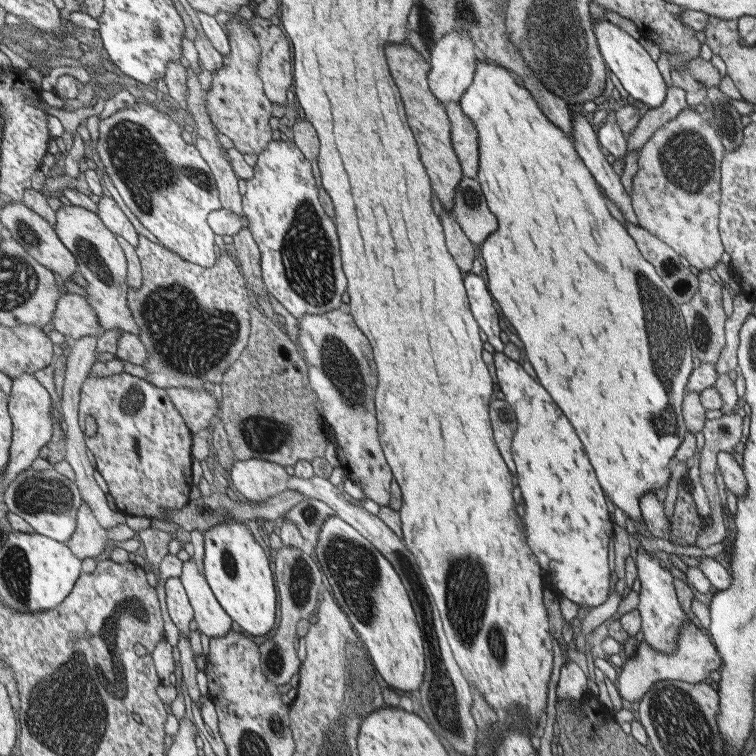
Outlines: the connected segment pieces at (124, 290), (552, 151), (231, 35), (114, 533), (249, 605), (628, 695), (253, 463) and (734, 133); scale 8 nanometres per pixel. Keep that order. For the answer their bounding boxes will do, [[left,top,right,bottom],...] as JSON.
[[54,206,140,335],[458,59,692,522],[206,19,271,154],[67,502,138,563],[205,521,275,636],[615,621,725,704],[229,458,289,502],[705,86,742,152]]

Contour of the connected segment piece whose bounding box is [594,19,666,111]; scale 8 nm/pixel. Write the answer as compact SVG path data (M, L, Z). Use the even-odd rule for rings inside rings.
M597 19L594 25L596 43L599 44L601 54L604 55L605 66L608 66L610 72L616 76L625 92L628 92L628 95L636 101L647 105L650 111L662 106L663 98L666 98L665 84L647 51L629 36L627 31L613 26L614 24L607 19Z

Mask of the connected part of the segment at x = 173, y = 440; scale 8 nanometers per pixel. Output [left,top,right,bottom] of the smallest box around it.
[80,372,194,520]

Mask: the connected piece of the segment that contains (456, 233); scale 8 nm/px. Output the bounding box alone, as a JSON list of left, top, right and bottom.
[439,209,475,272]

